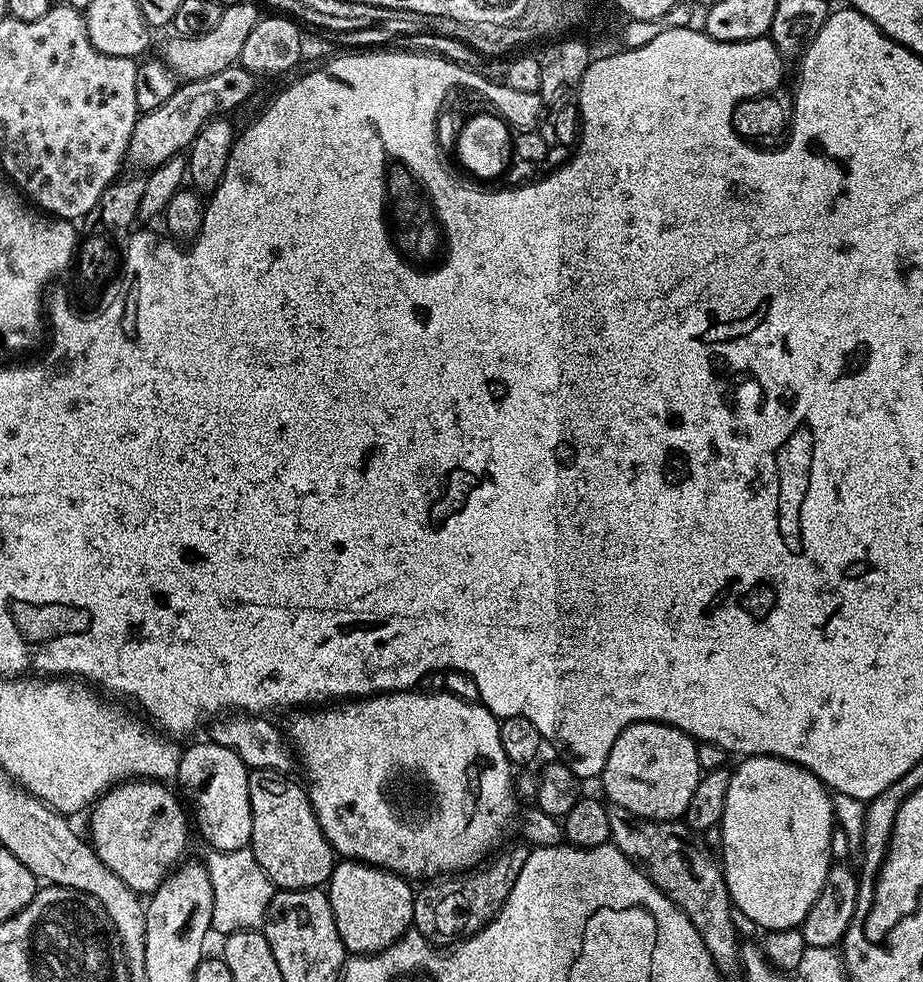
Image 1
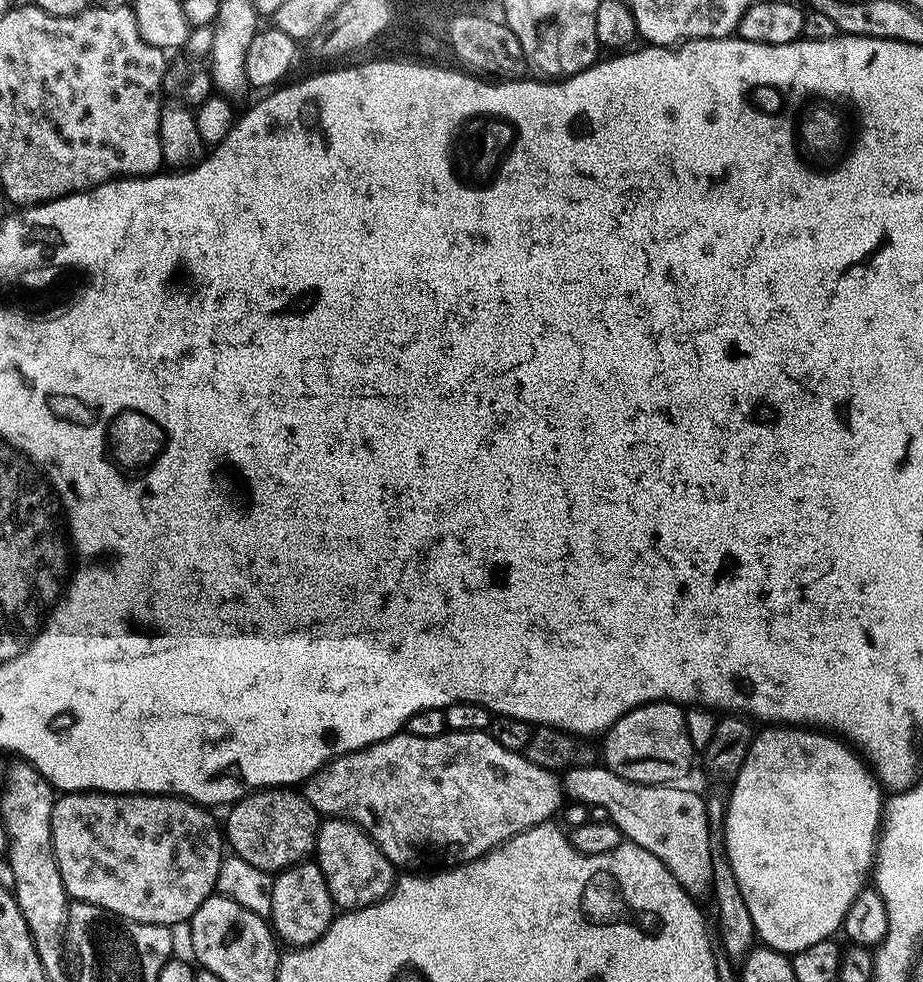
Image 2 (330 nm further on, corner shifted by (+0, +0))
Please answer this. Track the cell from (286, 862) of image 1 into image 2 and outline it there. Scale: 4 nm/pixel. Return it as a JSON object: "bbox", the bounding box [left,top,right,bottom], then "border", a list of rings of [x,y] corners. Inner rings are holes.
{"bbox":[226,787,321,874],"border":[[[291,787],[286,788],[262,788],[248,793],[241,800],[236,801],[227,809],[228,832],[226,828],[226,844],[235,855],[240,856],[259,870],[275,874],[291,864],[301,863],[304,856],[316,847],[316,832],[320,829],[321,817],[314,806],[299,791]]]}

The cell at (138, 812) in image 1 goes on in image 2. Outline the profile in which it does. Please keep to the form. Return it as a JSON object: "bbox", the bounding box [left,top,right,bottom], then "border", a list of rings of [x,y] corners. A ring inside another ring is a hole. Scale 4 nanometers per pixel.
{"bbox":[50,792,226,926],"border":[[[65,792],[55,797],[50,818],[54,858],[58,862],[58,870],[62,874],[64,889],[73,901],[90,902],[94,906],[103,906],[107,912],[121,916],[124,920],[133,920],[143,924],[166,924],[177,926],[191,921],[192,916],[206,902],[206,898],[217,891],[220,864],[226,857],[226,840],[216,829],[216,820],[207,807],[194,804],[183,796],[153,796],[151,794],[129,794],[126,792]]]}

